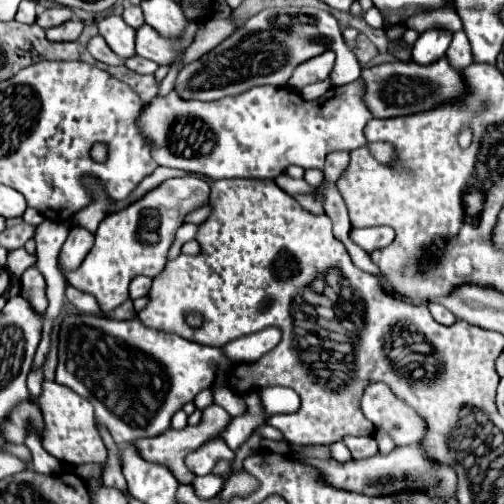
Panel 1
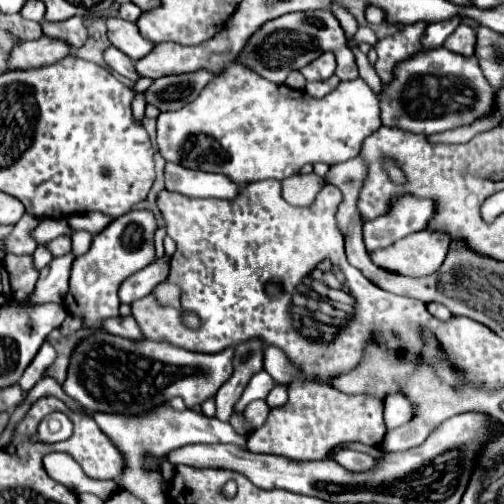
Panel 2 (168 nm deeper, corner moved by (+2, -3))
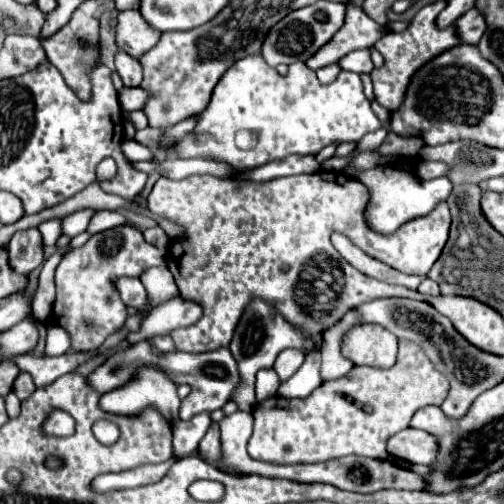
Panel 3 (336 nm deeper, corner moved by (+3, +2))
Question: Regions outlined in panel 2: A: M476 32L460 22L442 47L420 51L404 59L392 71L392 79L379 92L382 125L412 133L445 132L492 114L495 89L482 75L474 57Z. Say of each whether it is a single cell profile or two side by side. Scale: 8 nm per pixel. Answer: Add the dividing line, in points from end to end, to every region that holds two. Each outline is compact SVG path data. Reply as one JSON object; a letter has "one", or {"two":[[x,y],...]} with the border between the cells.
{"A":{"two":[[442,47],[444,46],[453,52],[465,56],[473,56]]}}

